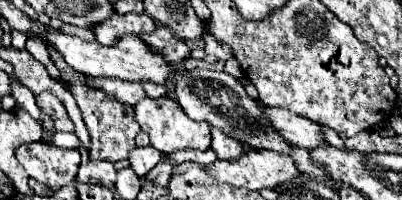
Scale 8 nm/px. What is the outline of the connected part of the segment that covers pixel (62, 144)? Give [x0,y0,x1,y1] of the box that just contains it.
[50,132,81,149]

